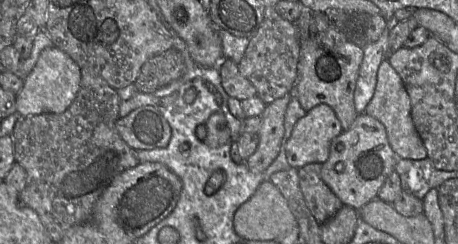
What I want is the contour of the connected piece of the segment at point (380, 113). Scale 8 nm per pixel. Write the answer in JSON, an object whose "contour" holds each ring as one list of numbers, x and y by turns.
{"contour":[[386,59,378,68,375,91,365,113,384,125,389,145,397,159,422,160,427,158,425,146,412,121,409,95,399,74]]}

